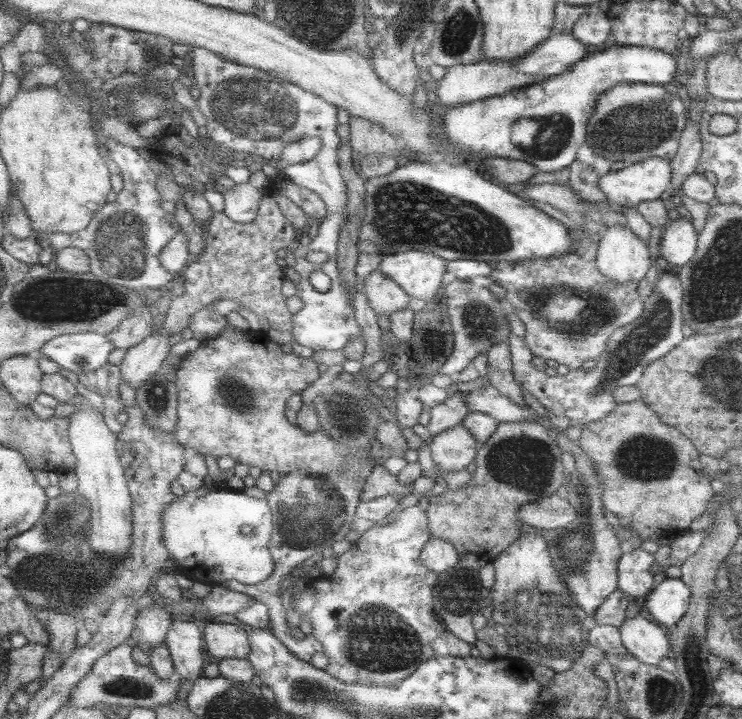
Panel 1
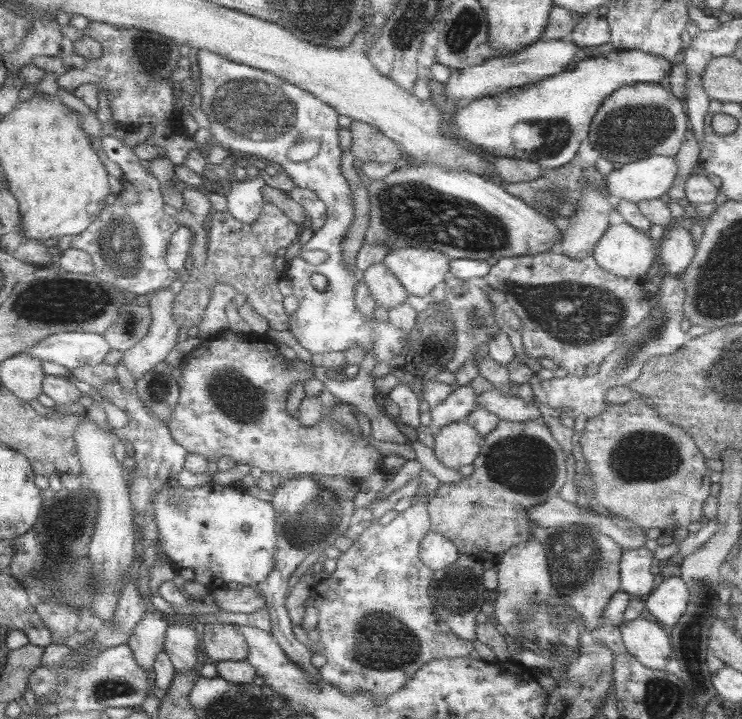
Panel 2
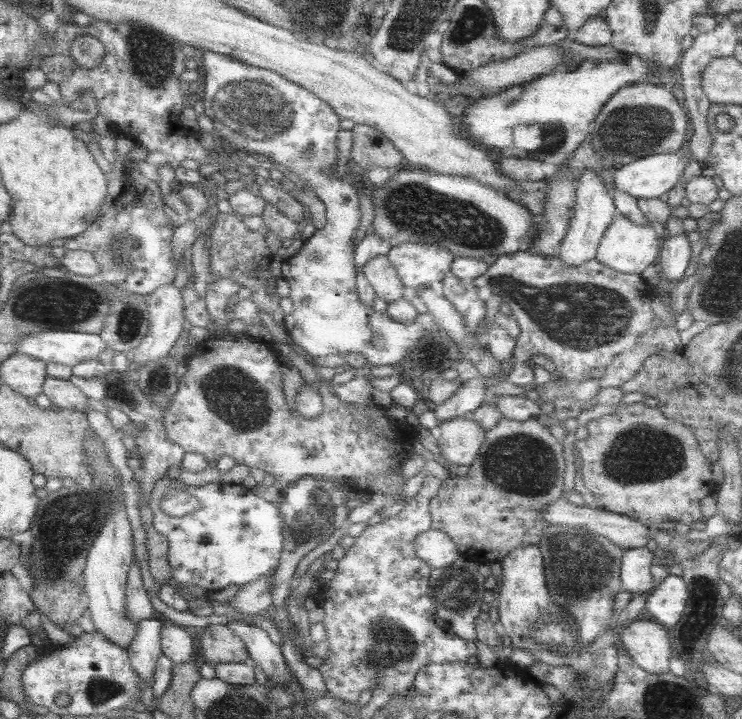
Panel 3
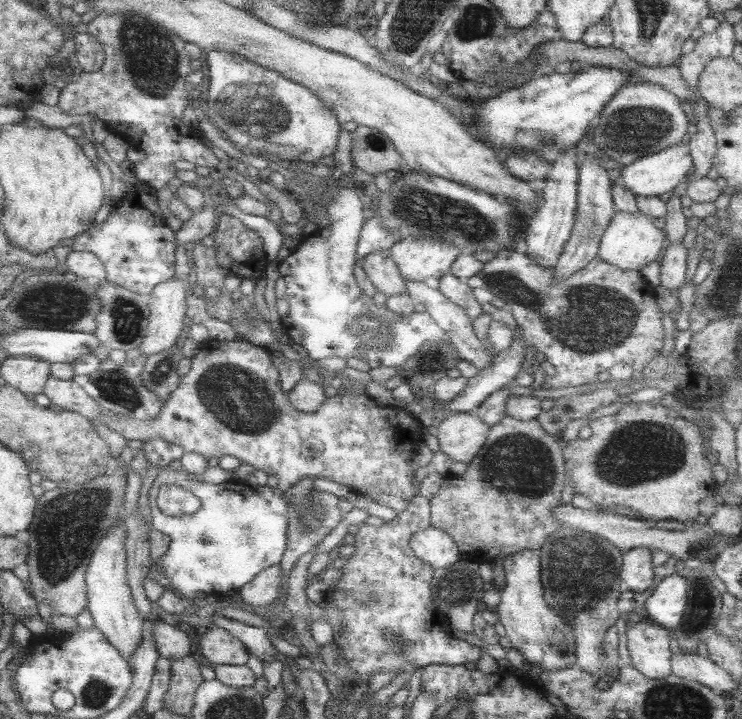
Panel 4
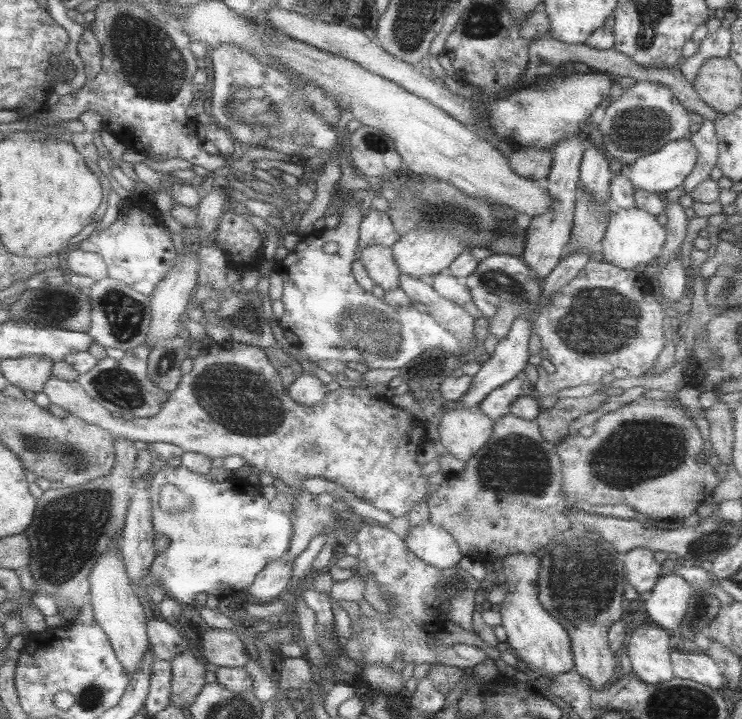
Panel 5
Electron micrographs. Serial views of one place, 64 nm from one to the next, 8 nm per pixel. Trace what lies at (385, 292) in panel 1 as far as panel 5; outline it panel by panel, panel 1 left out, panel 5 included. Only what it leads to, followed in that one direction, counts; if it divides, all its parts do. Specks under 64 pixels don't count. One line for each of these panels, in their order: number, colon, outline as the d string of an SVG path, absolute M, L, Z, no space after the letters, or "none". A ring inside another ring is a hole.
2: M385 262L373 264L361 276L365 278L365 284L369 284L369 292L377 306L385 308L387 312L407 302L409 292L403 288L403 284L397 280L397 274L393 274L393 270L389 270Z
3: M377 256L361 270L365 272L365 278L373 284L373 290L377 292L377 296L383 298L387 304L397 302L405 296L411 296L405 284L401 282L401 274L397 272L389 256Z
4: M379 250L361 260L365 266L367 278L375 284L375 288L385 294L387 298L399 296L405 292L405 280L401 274L401 268L393 260L389 250Z
5: M371 244L359 250L359 260L365 264L369 278L379 284L385 292L399 288L401 266L397 264L395 250L383 244Z

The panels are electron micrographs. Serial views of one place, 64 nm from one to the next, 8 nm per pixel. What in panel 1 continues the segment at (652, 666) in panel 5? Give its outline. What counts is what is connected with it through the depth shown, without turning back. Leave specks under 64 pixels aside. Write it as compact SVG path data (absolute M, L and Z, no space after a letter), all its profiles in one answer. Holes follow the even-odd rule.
M645 614L625 618L619 626L623 648L633 654L641 664L659 666L669 656L669 638L665 628L655 624Z

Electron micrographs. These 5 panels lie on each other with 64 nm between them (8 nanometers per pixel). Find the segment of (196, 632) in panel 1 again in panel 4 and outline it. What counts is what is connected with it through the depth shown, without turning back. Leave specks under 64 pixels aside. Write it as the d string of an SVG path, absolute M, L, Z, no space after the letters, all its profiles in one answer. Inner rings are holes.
M171 620L153 622L153 634L155 634L155 642L157 642L157 648L159 648L161 658L173 662L173 660L179 660L179 658L189 656L193 642Z

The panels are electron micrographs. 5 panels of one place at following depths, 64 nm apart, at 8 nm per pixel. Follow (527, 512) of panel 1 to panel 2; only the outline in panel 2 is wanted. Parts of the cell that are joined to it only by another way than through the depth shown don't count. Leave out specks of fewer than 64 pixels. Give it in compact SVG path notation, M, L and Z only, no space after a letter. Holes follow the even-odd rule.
M549 498L549 502L541 504L541 506L533 506L529 510L529 518L539 526L539 528L557 528L557 526L591 526L593 530L597 530L599 534L603 536L609 536L613 542L617 542L621 546L621 550L635 550L635 548L643 548L643 544L647 542L645 540L645 532L635 526L633 522L625 520L625 518L619 518L619 516L603 516L603 514L597 514L595 510L591 508L579 508L577 504L569 504L561 498Z

